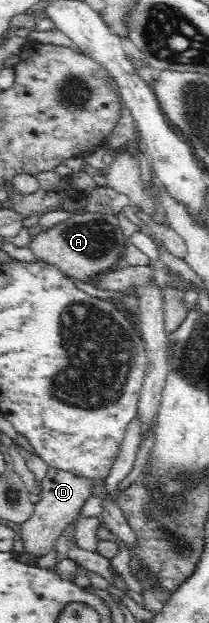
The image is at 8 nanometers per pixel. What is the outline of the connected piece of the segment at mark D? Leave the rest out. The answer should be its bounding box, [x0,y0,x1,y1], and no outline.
[19,465,98,557]

